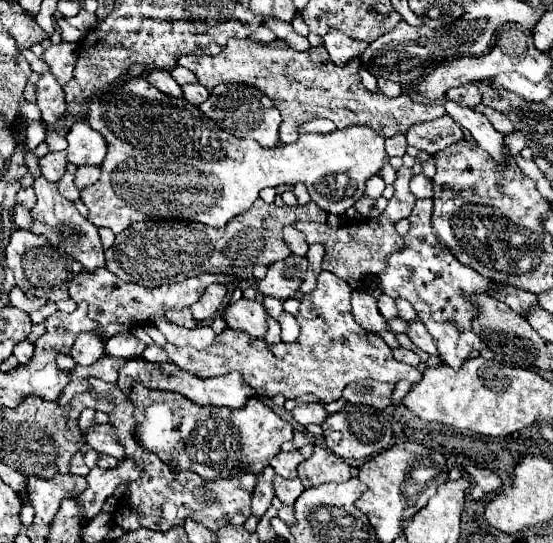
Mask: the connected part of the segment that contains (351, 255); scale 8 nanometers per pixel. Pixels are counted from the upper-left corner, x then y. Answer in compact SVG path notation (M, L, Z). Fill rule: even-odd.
M402 166L398 170L398 178L396 178L396 194L388 202L388 208L384 210L384 214L380 214L378 218L372 218L372 220L366 220L366 222L360 222L360 224L340 226L338 230L332 230L326 224L312 224L312 222L296 222L294 224L300 232L306 234L308 244L320 242L326 248L326 256L324 256L324 262L322 262L324 270L336 274L342 280L348 280L348 278L366 280L366 278L374 278L380 272L384 272L386 258L392 252L404 248L402 236L398 236L398 232L394 230L394 224L398 220L402 220L402 218L408 218L410 212L412 212L412 208L414 208L416 196L408 188L410 178L412 178L412 168Z

